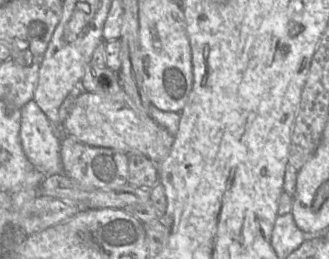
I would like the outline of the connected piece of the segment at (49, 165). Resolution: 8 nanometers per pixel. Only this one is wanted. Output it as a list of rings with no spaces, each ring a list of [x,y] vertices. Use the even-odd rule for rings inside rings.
[[[34,99],[21,108],[20,142],[33,169],[45,177],[63,174],[61,142]]]

